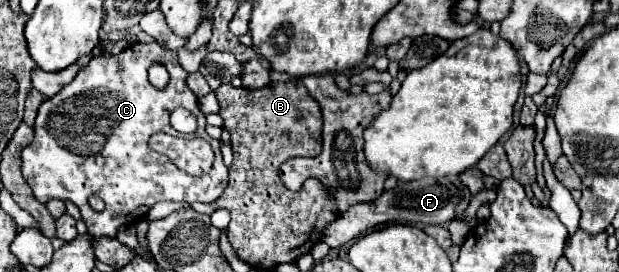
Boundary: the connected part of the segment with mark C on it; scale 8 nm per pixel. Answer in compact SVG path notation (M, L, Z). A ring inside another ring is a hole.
M152 42L152 44L130 44L118 56L100 54L100 56L92 58L90 64L78 72L74 82L64 86L56 96L42 102L42 106L38 110L36 126L34 126L34 140L22 150L22 174L24 174L26 182L30 184L30 188L34 190L36 200L44 204L50 198L58 198L58 200L70 198L80 208L82 220L86 222L88 232L92 236L112 236L112 238L116 238L120 226L136 224L136 222L144 220L148 210L156 202L162 202L162 200L214 202L226 188L228 168L222 162L220 142L210 138L204 132L206 118L200 112L198 100L192 94L192 90L188 88L186 80L188 80L188 72L180 66L176 52L166 50L156 42ZM152 62L162 62L166 66L166 70L170 72L170 84L164 90L154 88L148 80L148 68ZM176 108L186 108L196 116L198 128L192 136L206 138L210 142L214 154L216 154L210 174L206 174L202 178L194 178L194 176L178 170L166 156L148 148L148 138L154 132L166 132L172 136L182 136L180 132L176 132L170 126L170 114ZM90 194L98 194L104 200L106 208L102 212L94 212L88 206L86 198Z

